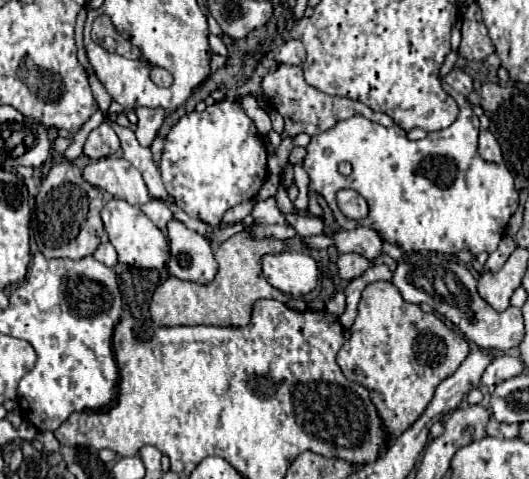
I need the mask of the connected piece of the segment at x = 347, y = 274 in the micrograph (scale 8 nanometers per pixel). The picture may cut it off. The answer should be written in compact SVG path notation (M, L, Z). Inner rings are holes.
M340 254L337 258L338 275L344 280L353 280L369 268L369 260L359 254Z

